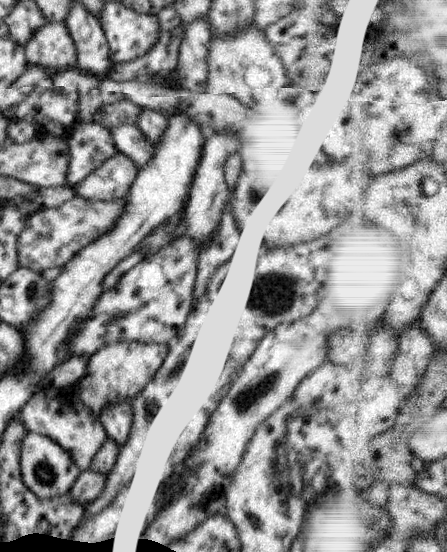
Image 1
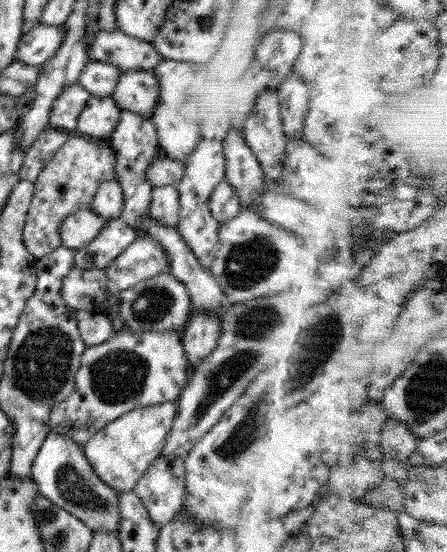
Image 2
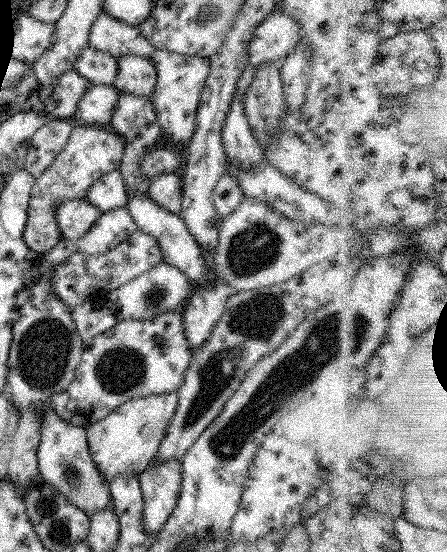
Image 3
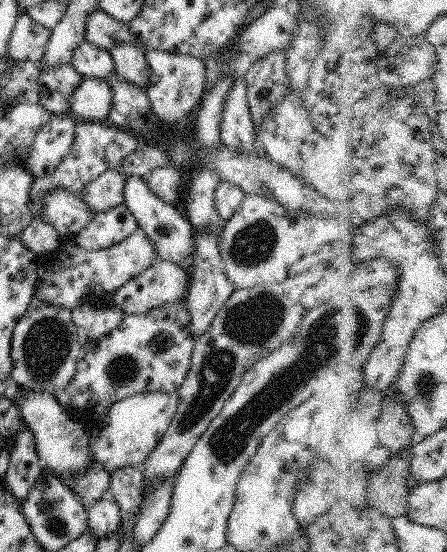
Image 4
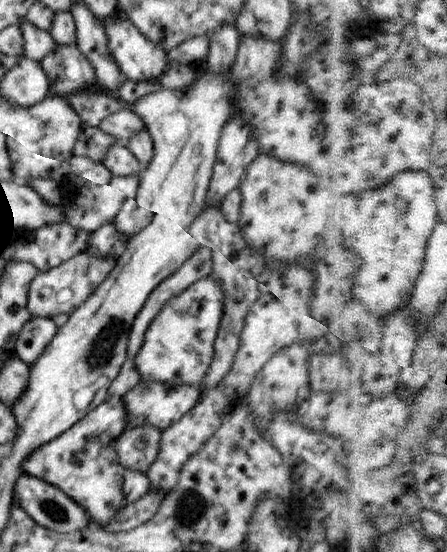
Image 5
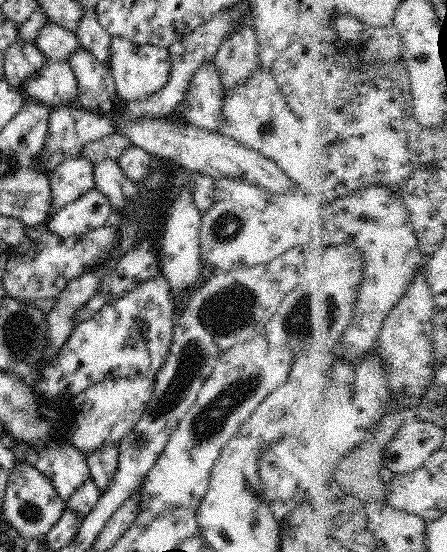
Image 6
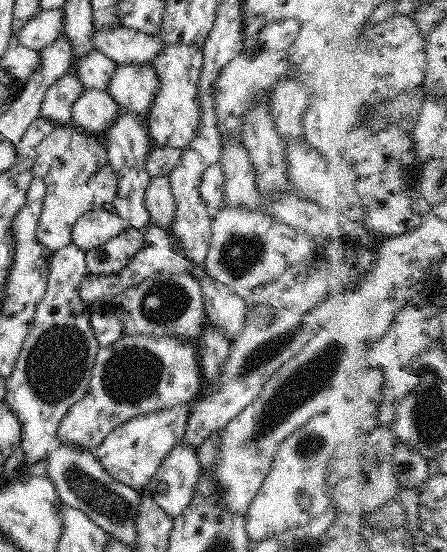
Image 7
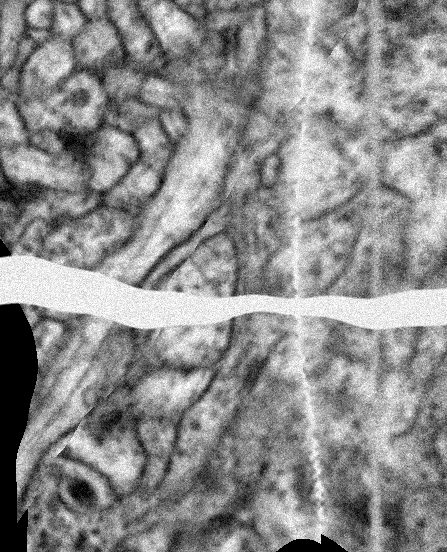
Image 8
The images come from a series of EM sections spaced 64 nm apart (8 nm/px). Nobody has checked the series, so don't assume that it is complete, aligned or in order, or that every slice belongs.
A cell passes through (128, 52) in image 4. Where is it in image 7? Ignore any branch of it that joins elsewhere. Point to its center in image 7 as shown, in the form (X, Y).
(133, 86)

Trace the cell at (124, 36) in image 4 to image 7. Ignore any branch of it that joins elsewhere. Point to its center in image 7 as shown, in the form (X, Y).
(124, 46)

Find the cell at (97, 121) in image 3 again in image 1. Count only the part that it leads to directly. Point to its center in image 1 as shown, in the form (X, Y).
(53, 47)

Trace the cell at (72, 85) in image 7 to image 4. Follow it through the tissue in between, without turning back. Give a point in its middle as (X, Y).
(56, 85)

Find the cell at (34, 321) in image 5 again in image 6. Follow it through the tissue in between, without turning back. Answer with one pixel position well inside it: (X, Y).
(13, 337)

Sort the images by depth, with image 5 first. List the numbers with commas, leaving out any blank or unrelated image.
5, 8, 1, 6, 4, 3, 2, 7

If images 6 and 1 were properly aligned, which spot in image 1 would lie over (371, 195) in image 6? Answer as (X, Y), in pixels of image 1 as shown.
(413, 179)

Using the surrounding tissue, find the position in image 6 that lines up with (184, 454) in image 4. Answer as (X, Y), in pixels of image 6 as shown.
(159, 443)

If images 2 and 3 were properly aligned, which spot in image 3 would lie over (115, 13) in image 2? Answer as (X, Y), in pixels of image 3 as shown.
(116, 5)

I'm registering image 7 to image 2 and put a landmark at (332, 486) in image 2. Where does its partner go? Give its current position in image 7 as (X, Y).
(341, 500)

